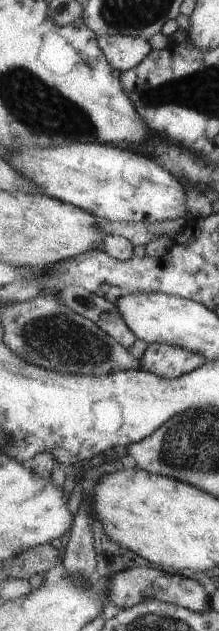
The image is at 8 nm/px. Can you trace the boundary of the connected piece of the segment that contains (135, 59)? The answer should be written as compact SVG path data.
M132 35L99 37L99 45L115 70L127 71L138 66L152 52L147 38Z

